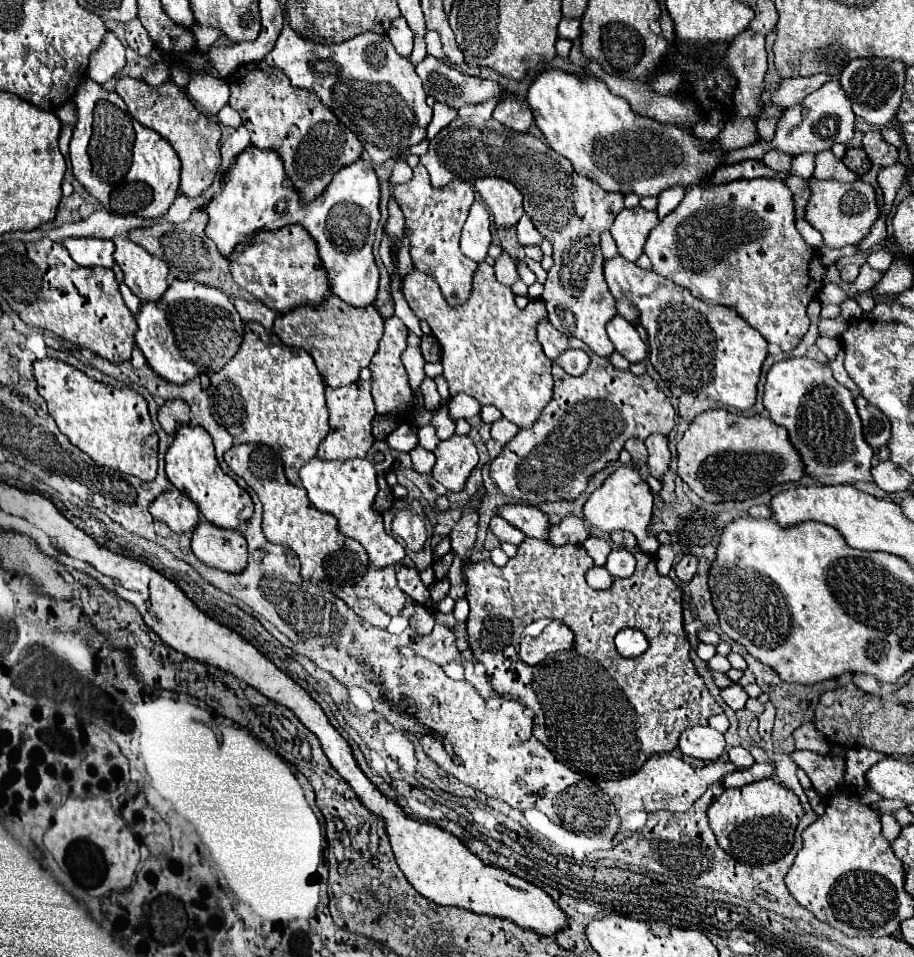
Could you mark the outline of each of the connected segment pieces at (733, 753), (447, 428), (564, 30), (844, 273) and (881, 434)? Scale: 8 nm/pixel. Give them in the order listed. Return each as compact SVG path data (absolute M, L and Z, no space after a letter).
M741 746L729 748L729 758L731 758L731 762L737 764L739 768L749 768L749 766L753 764L753 756L751 756L745 748L741 748Z
M443 406L443 408L433 416L431 424L435 426L439 440L447 440L447 438L451 438L451 434L455 432L455 422L449 418L447 406Z
M563 18L559 22L559 36L575 40L581 36L581 18Z
M847 264L847 266L841 268L839 276L841 276L841 280L843 280L845 284L851 284L851 282L855 282L855 278L859 276L859 266L857 266L857 264Z
M861 394L855 396L855 404L857 404L857 414L861 418L863 424L863 436L865 442L877 450L881 446L887 444L889 436L891 436L891 424L889 418L875 406L871 406Z

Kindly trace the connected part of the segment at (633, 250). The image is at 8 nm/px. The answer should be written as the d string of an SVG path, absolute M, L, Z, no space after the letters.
M637 206L633 210L625 208L611 226L611 234L617 242L619 254L625 256L627 260L635 262L643 254L643 244L645 244L649 232L657 224L659 224L659 218L655 212L649 212L641 206Z

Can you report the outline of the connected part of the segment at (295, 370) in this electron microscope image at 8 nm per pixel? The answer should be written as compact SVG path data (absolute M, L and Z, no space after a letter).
M259 322L245 326L245 338L231 362L223 370L209 376L209 396L213 400L211 412L219 426L223 426L237 442L259 442L275 448L285 462L285 474L291 484L299 482L299 470L305 462L315 458L321 440L329 432L329 412L325 404L325 384L313 358L299 348L285 346L277 334L267 332Z

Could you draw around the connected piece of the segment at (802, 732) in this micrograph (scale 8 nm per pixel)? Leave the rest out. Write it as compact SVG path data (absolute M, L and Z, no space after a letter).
M809 722L795 730L795 748L797 750L811 750L817 754L829 754L829 744L825 742L825 736Z

